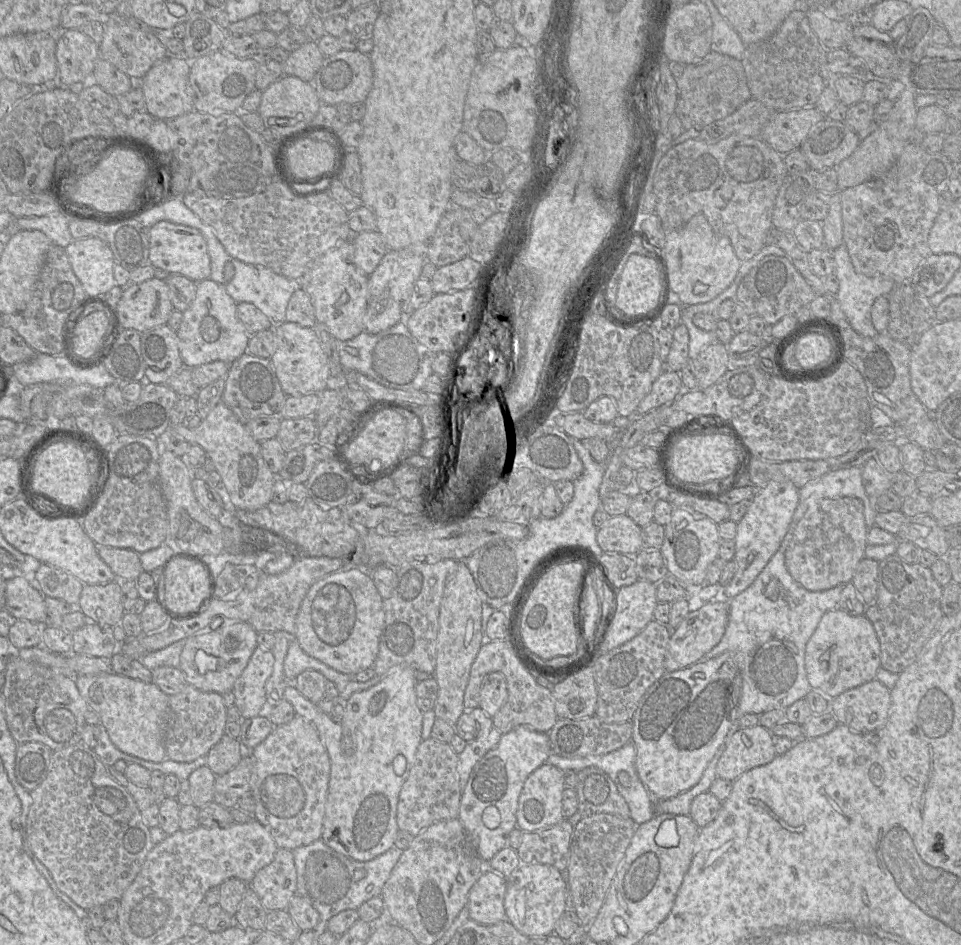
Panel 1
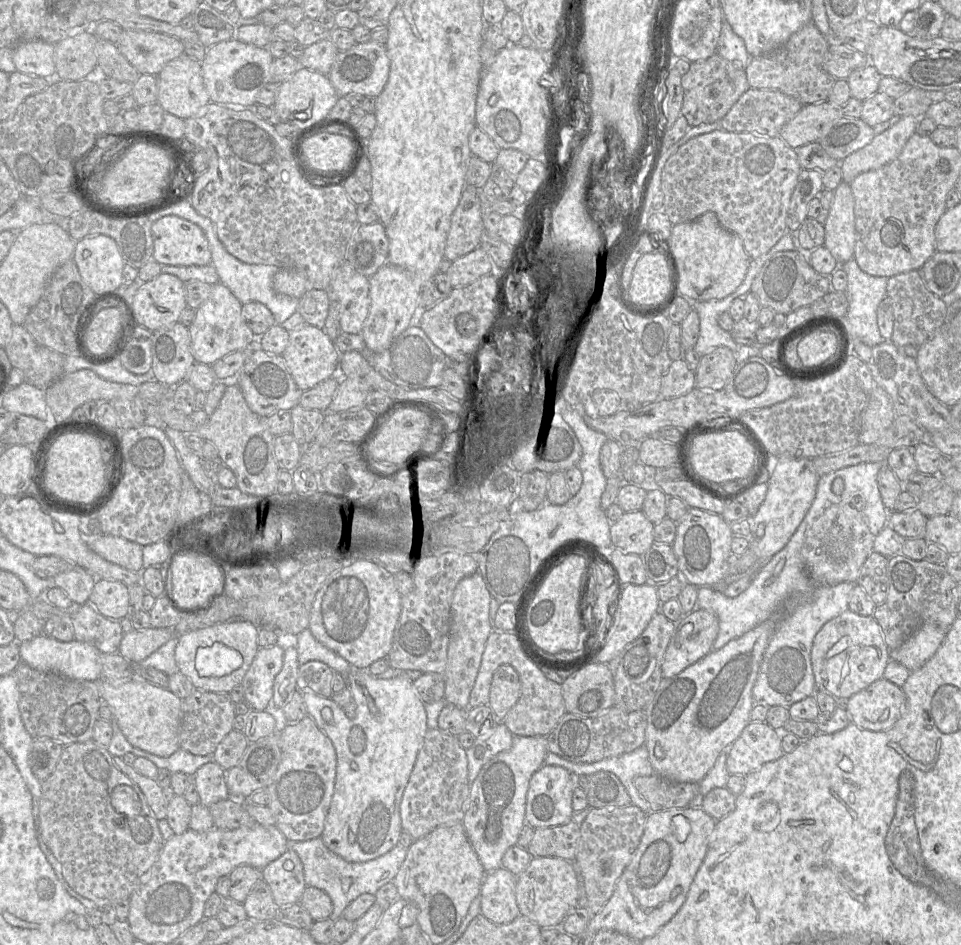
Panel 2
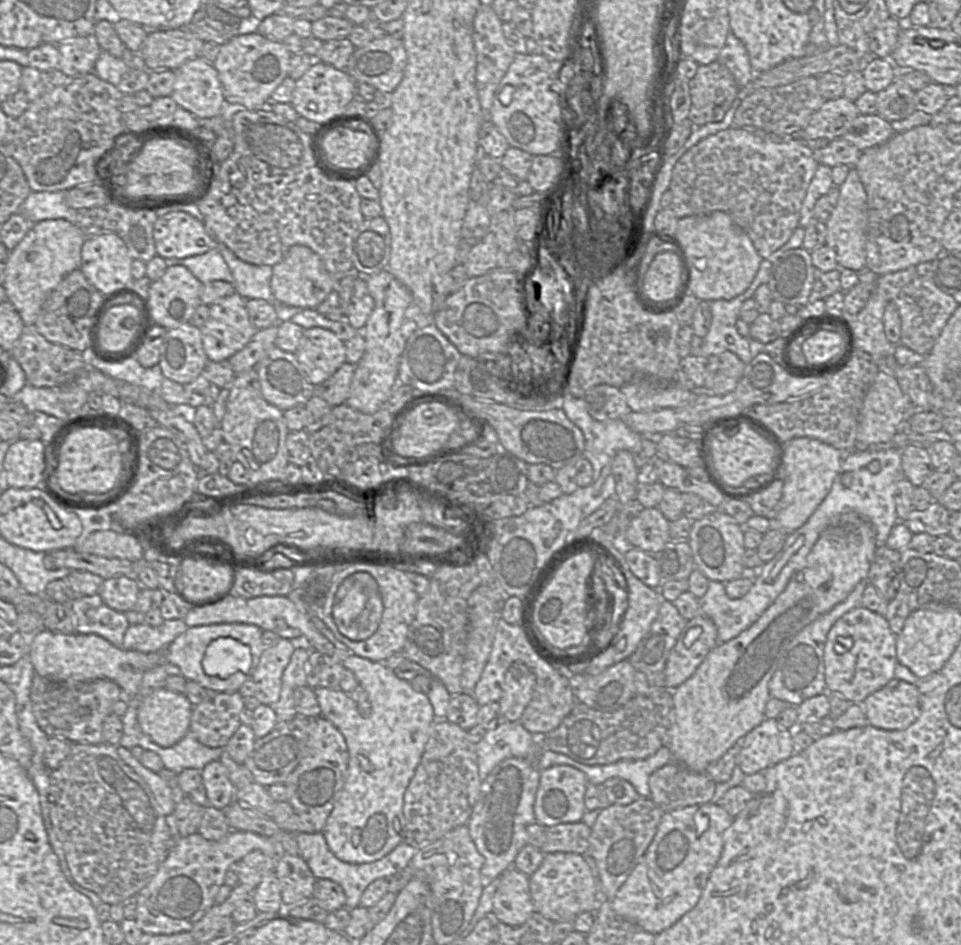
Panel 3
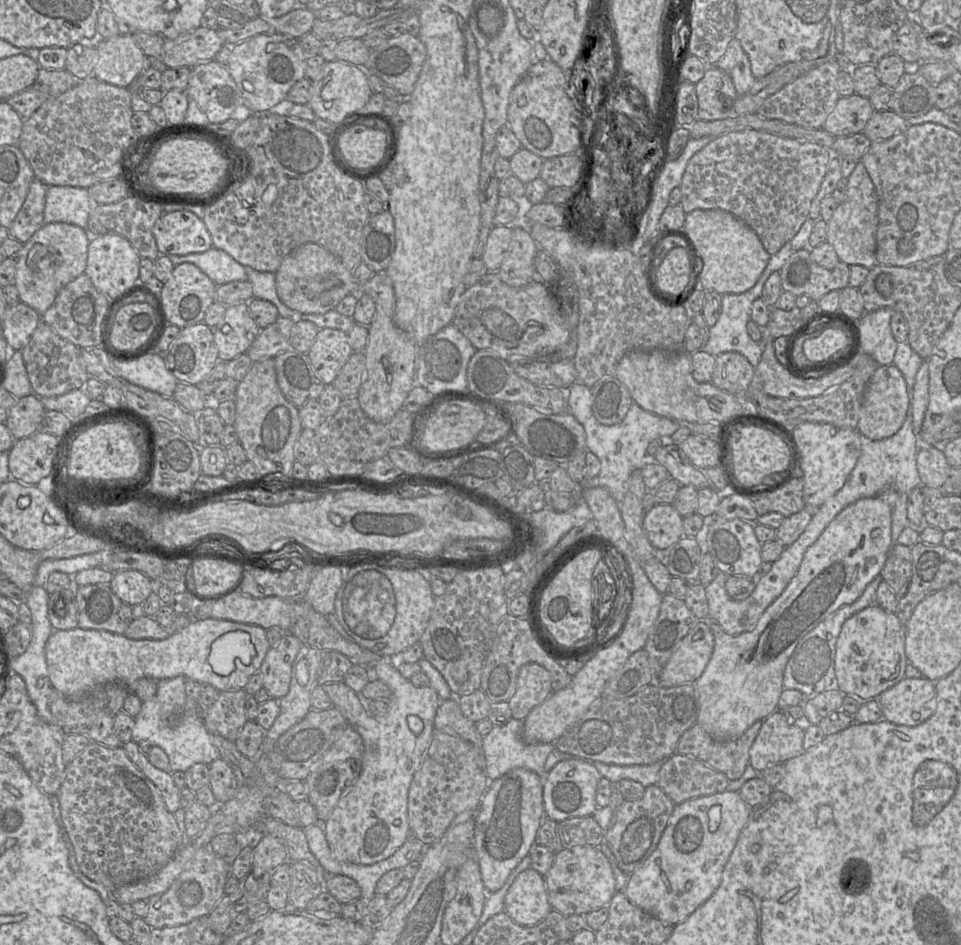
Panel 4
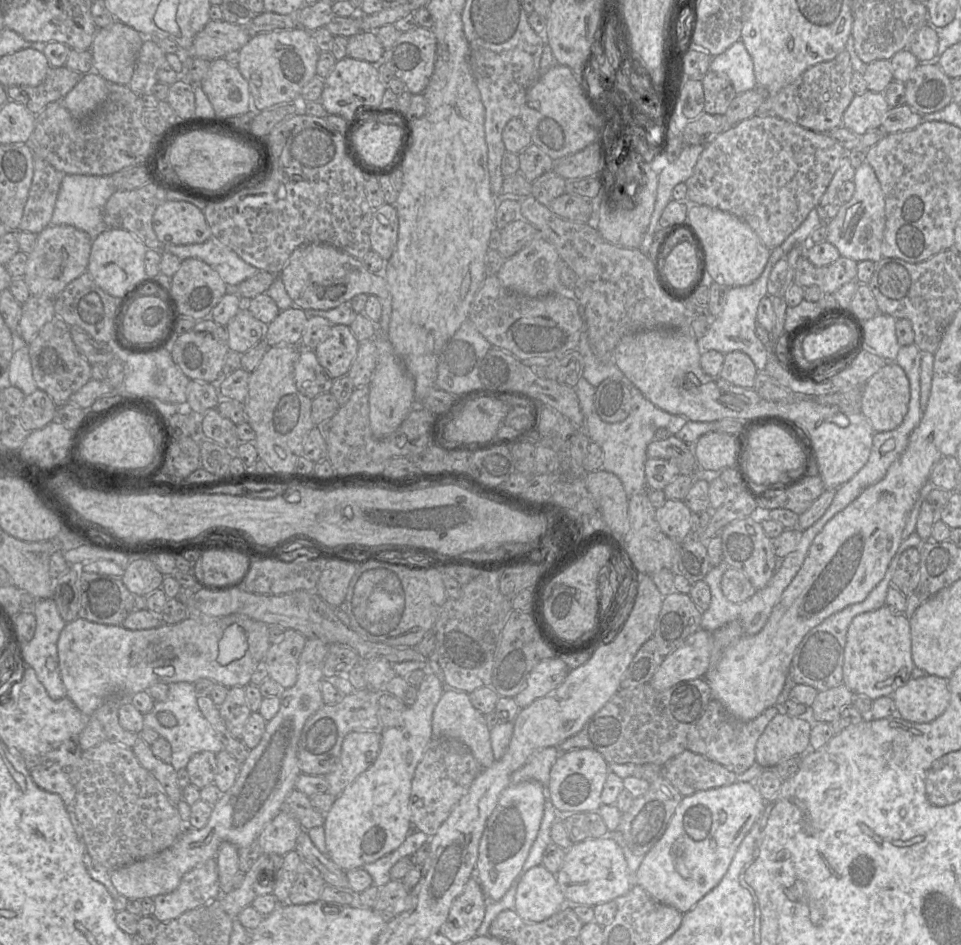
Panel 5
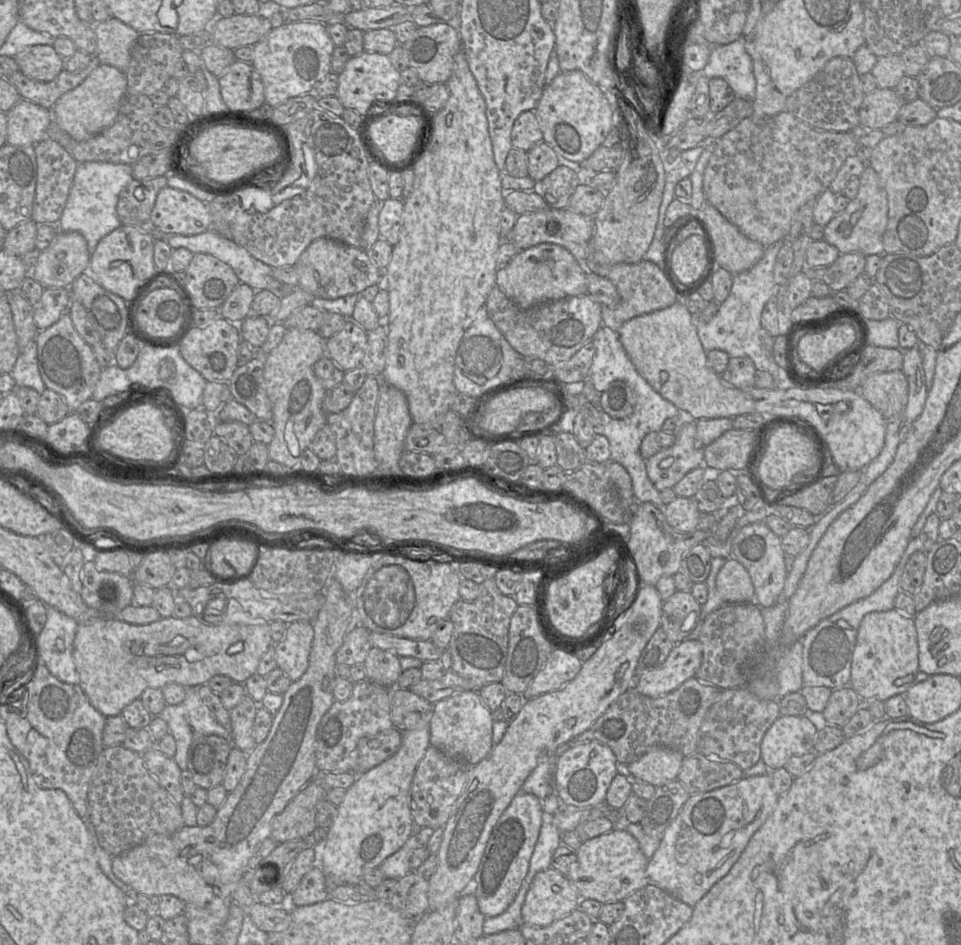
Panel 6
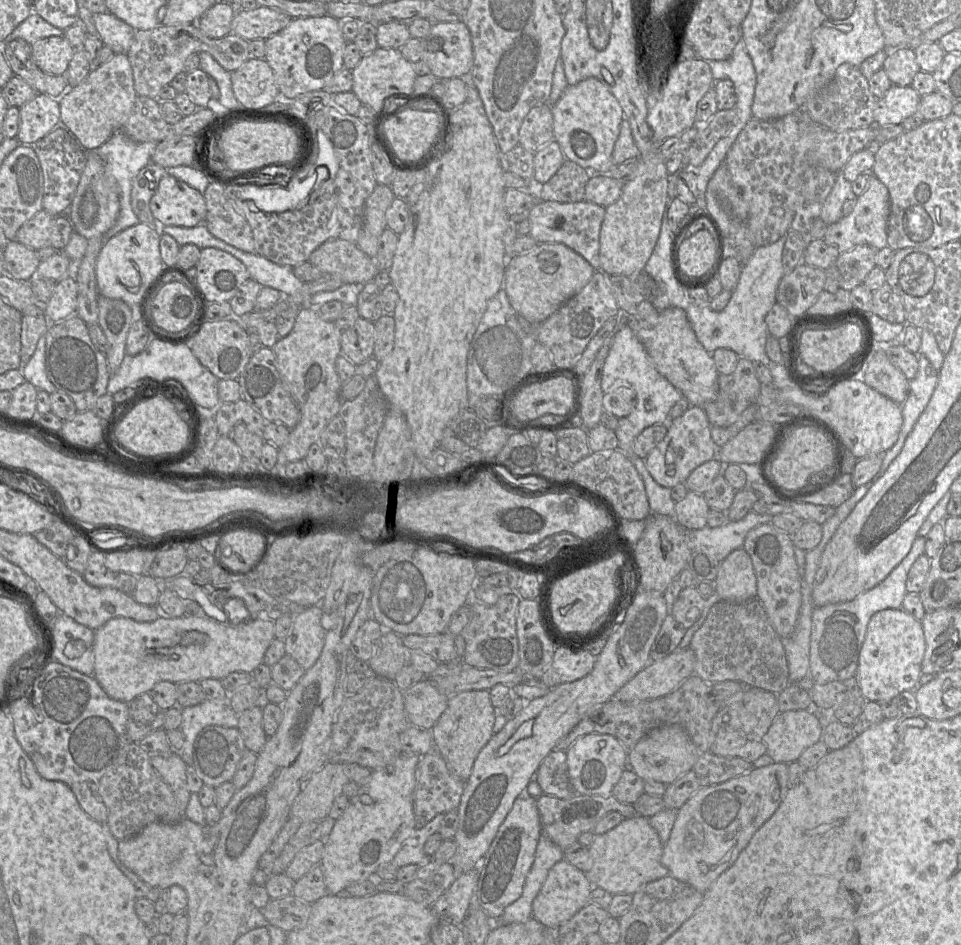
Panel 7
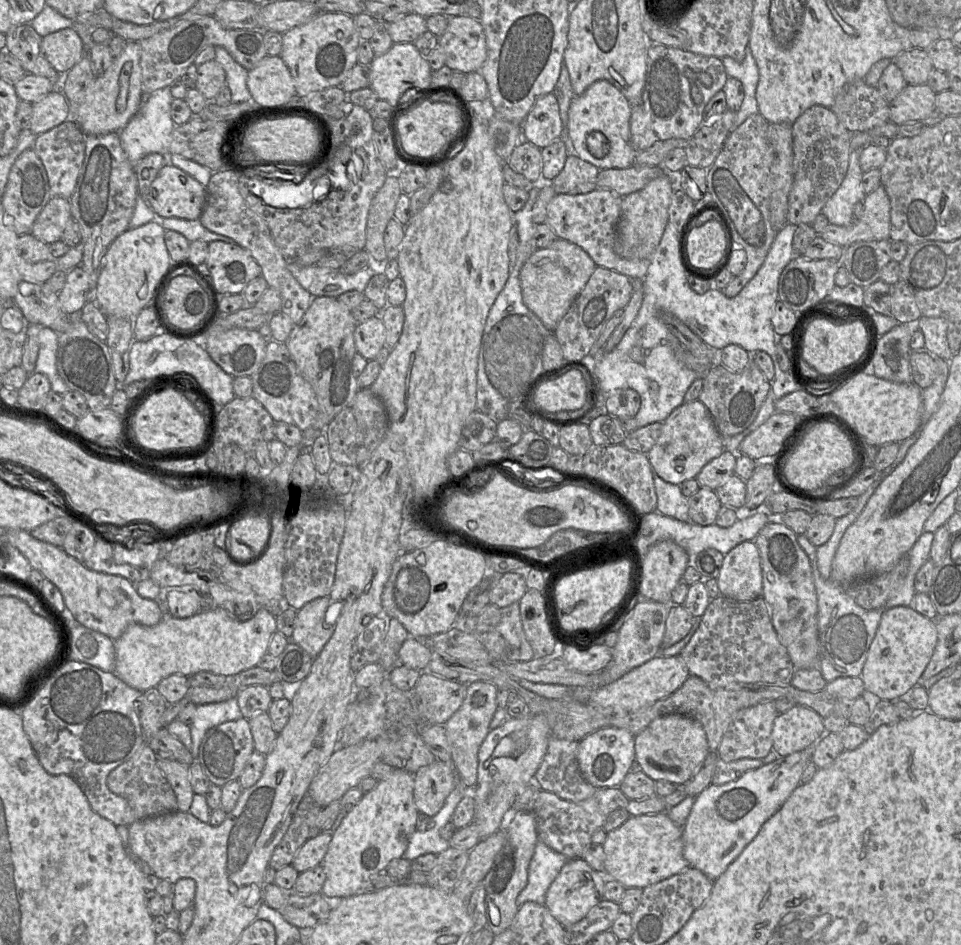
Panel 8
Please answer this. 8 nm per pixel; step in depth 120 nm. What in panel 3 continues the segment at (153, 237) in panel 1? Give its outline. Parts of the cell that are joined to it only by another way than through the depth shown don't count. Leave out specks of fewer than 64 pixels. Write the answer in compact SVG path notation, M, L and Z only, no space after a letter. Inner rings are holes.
M183 211L159 217L154 224L153 237L157 255L164 259L200 255L217 247L204 222Z

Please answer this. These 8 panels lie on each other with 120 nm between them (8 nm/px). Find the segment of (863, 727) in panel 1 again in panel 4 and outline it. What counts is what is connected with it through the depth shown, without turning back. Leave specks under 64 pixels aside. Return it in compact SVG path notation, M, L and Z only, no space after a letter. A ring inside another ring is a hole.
M904 678L878 695L883 719L904 726L917 726L935 712L935 683L928 678Z

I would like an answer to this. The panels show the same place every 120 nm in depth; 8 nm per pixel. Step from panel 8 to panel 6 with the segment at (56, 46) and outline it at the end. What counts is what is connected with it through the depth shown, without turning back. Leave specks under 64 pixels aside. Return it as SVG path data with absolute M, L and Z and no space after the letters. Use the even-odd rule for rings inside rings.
M52 45L28 46L15 54L13 59L23 75L39 82L54 80L65 64Z

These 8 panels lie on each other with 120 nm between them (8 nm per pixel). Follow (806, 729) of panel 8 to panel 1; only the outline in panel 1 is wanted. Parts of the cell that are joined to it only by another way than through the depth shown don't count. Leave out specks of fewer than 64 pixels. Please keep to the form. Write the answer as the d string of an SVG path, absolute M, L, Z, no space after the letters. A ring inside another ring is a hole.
M763 727L739 728L724 744L717 766L717 778L732 782L743 773L771 762L777 752L773 744L773 735Z

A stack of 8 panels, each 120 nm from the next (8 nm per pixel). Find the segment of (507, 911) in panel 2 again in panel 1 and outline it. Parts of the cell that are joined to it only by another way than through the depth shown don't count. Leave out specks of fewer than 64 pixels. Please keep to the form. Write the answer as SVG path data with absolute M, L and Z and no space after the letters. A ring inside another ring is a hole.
M486 865L486 870L469 892L469 918L483 925L507 920L504 907L506 890L506 878Z

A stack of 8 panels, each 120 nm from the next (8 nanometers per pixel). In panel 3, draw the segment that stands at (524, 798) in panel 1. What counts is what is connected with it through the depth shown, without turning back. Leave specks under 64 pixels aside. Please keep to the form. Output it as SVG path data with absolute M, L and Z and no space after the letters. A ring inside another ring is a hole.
M553 765L542 770L534 803L536 822L551 827L581 821L586 812L584 796L588 783L587 776L582 771L569 765Z

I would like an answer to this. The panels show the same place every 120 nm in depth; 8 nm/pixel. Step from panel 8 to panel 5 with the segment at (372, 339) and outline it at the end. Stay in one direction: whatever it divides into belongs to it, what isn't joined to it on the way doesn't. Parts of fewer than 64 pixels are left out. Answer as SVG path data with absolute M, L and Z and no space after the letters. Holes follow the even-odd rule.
M338 324L332 326L329 336L314 352L327 375L336 379L348 373L356 357L359 343L350 326Z

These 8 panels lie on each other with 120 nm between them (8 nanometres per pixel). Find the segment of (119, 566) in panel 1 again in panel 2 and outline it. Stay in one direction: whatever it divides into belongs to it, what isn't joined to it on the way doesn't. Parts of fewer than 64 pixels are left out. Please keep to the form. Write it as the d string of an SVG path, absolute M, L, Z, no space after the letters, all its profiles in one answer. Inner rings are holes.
M108 534L100 535L90 545L90 548L105 560L133 572L142 572L144 569L143 547L138 543Z

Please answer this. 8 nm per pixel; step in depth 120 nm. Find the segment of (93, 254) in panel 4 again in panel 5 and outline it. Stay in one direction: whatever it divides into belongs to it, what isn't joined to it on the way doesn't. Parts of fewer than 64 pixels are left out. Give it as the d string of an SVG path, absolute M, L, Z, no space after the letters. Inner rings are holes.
M106 229L92 239L87 272L103 291L120 299L147 277L145 272L147 250L146 246L129 231Z

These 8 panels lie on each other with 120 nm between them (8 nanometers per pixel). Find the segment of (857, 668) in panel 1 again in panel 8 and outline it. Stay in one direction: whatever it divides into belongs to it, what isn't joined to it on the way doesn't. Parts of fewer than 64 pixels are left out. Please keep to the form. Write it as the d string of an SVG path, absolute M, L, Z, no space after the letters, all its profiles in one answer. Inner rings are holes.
M897 606L882 614L869 647L861 679L866 693L874 699L895 701L918 681L928 665L938 640L936 623L910 606Z

